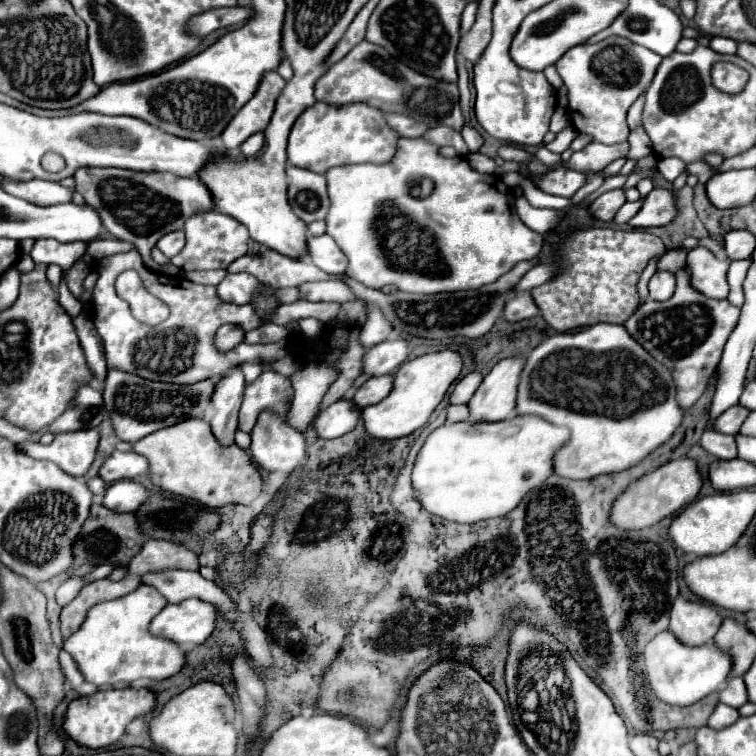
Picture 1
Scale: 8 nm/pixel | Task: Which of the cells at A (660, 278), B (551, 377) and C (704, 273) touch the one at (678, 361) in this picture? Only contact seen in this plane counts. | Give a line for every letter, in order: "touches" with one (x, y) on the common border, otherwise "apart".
A: touches (671, 296)
B: touches (658, 362)
C: touches (700, 291)

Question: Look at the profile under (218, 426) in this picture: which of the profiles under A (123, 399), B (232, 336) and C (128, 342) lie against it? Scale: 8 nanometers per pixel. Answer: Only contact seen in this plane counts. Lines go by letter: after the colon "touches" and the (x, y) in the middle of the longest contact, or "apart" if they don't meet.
A: touches (214, 389)
B: apart
C: touches (227, 372)

